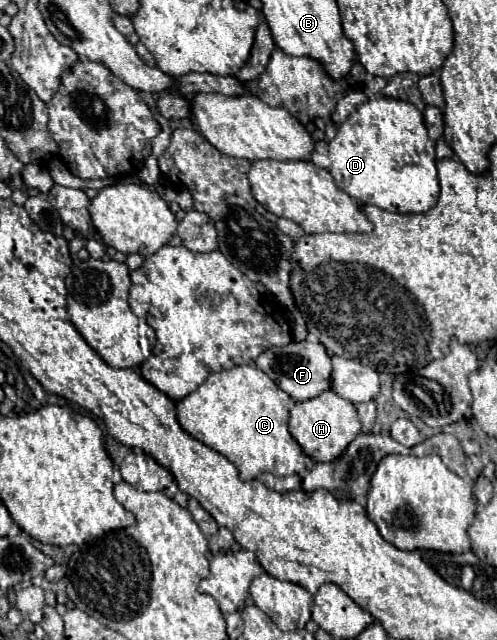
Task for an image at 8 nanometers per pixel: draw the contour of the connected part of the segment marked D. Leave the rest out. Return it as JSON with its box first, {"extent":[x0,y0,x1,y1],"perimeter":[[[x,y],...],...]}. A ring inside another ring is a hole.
{"extent":[328,96,440,214],"perimeter":[[[376,96],[360,104],[350,118],[340,124],[334,140],[328,144],[328,158],[332,162],[330,174],[334,176],[336,186],[360,204],[372,204],[398,214],[422,214],[438,202],[440,186],[436,176],[434,142],[426,132],[422,112],[406,100]]]}

